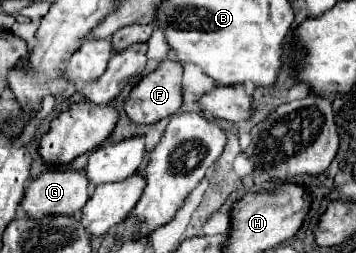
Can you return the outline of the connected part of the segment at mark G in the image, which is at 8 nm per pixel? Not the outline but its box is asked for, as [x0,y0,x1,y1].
[22,171,88,219]

